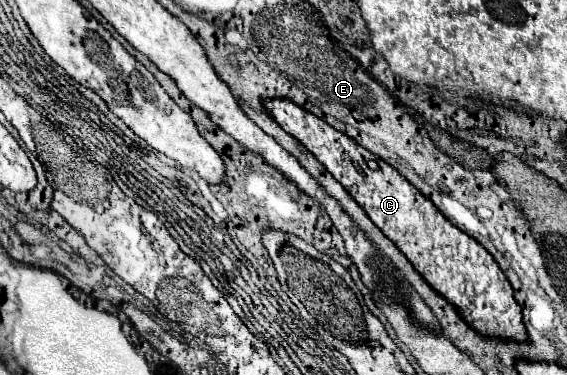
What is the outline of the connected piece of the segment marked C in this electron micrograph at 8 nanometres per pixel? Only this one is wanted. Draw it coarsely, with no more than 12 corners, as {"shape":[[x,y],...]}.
{"shape":[[289,100],[277,124],[475,332],[529,342],[495,258],[391,164]]}

